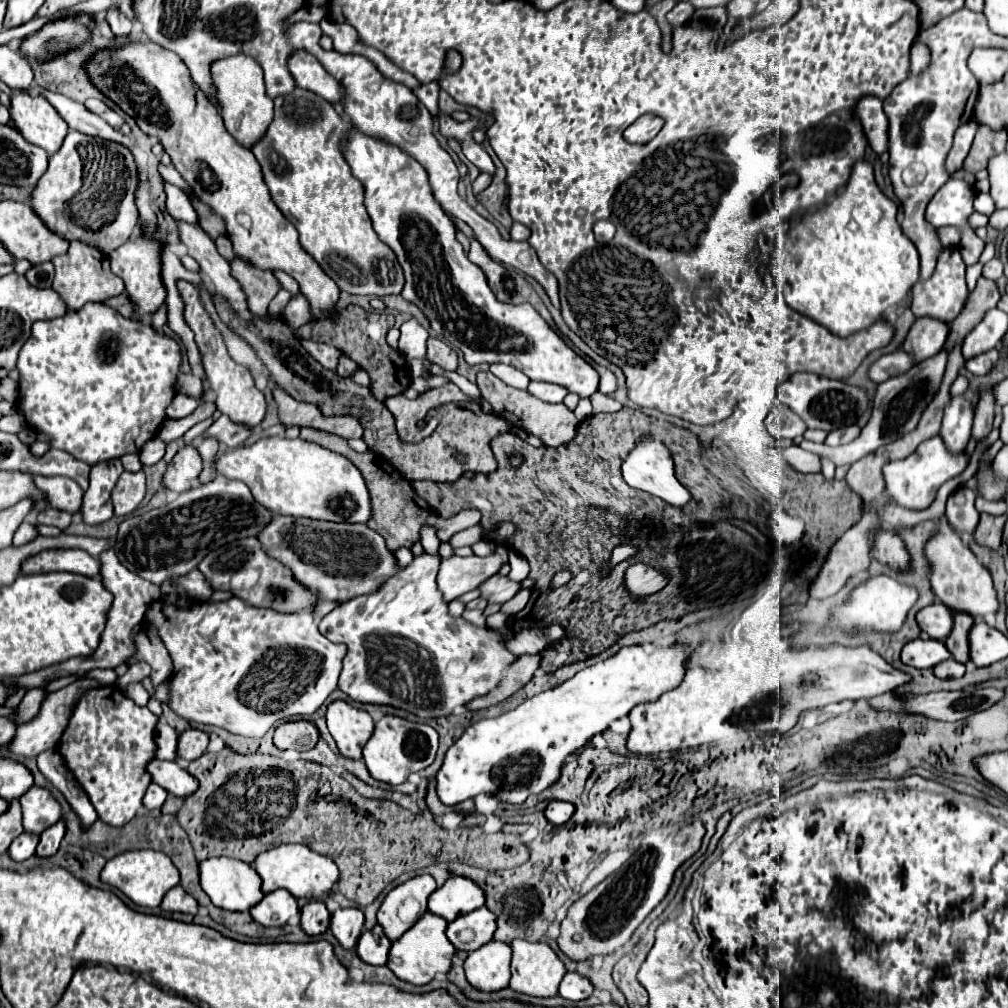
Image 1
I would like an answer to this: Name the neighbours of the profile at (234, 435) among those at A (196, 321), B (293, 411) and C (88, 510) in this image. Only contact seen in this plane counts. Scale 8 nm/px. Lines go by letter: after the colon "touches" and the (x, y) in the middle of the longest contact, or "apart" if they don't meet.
A: touches (238, 422)
B: apart
C: apart

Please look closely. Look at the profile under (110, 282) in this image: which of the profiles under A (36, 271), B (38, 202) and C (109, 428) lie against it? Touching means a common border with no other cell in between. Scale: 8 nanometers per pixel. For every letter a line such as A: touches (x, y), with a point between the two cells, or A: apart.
A: touches (54, 273)
B: touches (89, 245)
C: touches (85, 304)

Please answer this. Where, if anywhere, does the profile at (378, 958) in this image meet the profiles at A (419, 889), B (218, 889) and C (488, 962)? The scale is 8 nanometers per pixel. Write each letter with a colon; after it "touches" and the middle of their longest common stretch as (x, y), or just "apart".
A: touches (384, 933)
B: apart
C: apart

